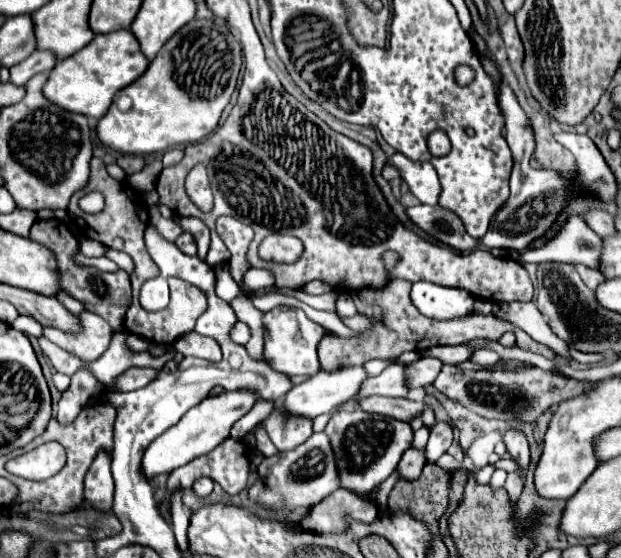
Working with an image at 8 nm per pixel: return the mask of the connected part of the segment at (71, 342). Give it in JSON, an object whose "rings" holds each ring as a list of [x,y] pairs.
{"rings":[[[82,311],[78,319],[82,327],[80,333],[60,331],[56,327],[44,327],[44,335],[62,349],[78,355],[82,361],[92,363],[100,357],[100,353],[108,349],[108,343],[112,339],[112,327],[108,327],[104,319],[88,311]]]}

